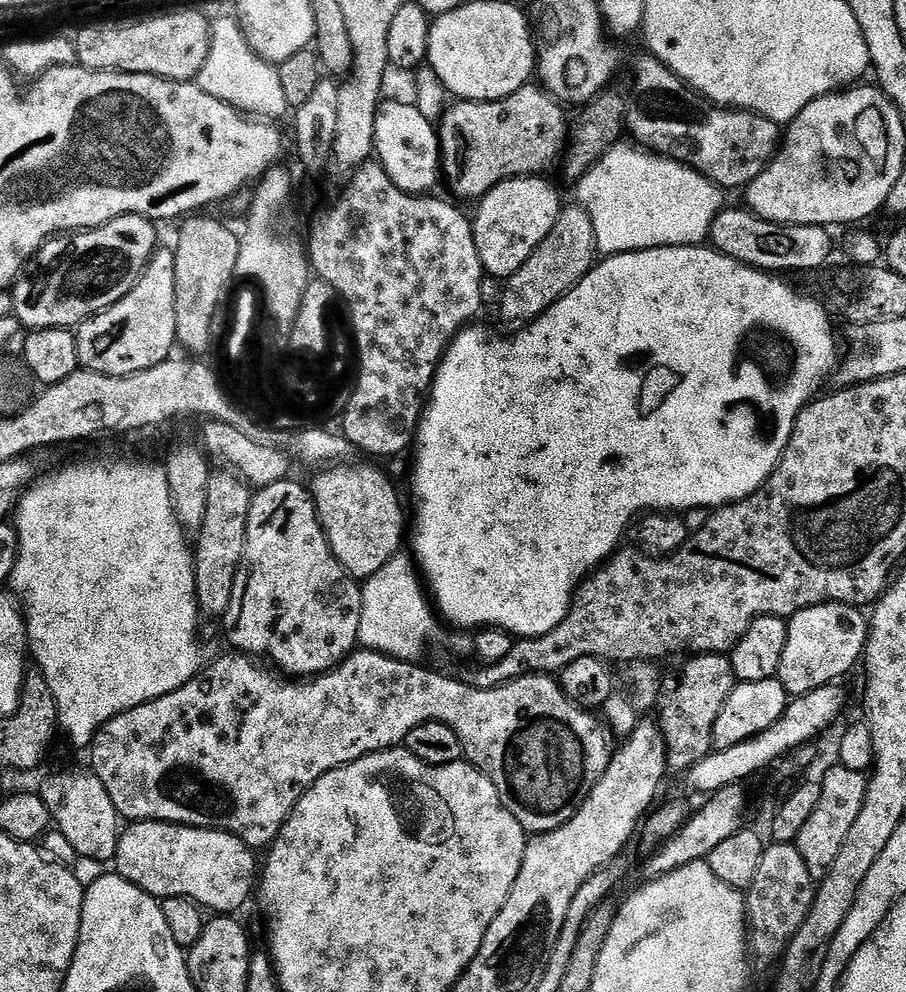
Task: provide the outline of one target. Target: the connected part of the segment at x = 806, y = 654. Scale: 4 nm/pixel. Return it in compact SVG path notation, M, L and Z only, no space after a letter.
M828 606L819 608L803 608L795 612L787 621L788 633L786 634L785 648L782 650L780 666L775 672L775 677L781 685L787 689L793 697L799 698L806 693L820 688L823 684L831 684L839 681L839 676L844 676L852 668L852 660L859 661L864 654L865 637L856 633L850 625L844 621L840 610L833 610Z

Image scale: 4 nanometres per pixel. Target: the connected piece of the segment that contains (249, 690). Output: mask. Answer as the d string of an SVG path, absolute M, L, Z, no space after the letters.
M371 650L353 651L343 664L333 668L331 672L317 675L315 678L309 679L307 682L288 682L292 684L279 684L274 677L270 676L266 672L263 672L260 668L255 668L255 666L252 665L246 657L244 657L247 655L232 655L236 656L224 656L221 660L214 661L212 665L209 663L195 679L192 679L188 684L182 686L180 689L174 690L173 693L166 694L162 698L158 698L149 704L143 704L137 708L131 708L128 712L118 714L115 718L113 718L113 720L107 720L100 728L100 731L96 733L90 745L90 753L92 752L92 770L90 770L90 772L91 775L95 777L97 781L100 781L104 787L110 804L114 806L114 810L120 818L123 818L125 821L128 819L128 822L155 820L161 824L178 824L185 828L210 828L213 832L229 832L231 836L238 837L246 848L251 850L258 850L258 848L261 848L261 850L264 850L271 845L272 841L275 840L276 835L282 830L282 826L288 821L288 816L294 810L294 806L300 800L300 797L304 795L304 791L310 786L314 786L314 782L318 782L318 778L322 778L326 774L330 774L330 770L338 770L350 762L358 762L362 758L366 758L375 752L387 752L395 749L397 746L403 745L404 739L407 738L411 732L413 732L416 728L422 727L424 724L424 716L436 716L436 712L440 712L440 716L444 716L444 708L432 708L432 696L424 696L424 688L416 688L416 684L408 684L408 680L400 680L400 672L396 672L396 660L393 660L389 656L383 656L378 652Z

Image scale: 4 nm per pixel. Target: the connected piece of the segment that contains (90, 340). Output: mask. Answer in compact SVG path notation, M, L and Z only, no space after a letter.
M157 255L149 260L136 285L122 299L104 312L98 312L80 324L74 332L74 356L85 373L98 377L115 378L138 374L142 370L150 370L154 366L165 363L173 340L176 340L175 314L173 306L174 268L172 256Z

